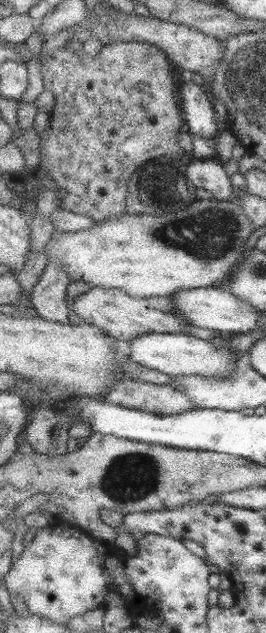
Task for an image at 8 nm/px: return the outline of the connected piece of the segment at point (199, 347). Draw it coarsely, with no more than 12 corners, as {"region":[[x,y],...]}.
{"region":[[142,334],[138,366],[172,375],[229,377],[238,357],[188,334]]}

